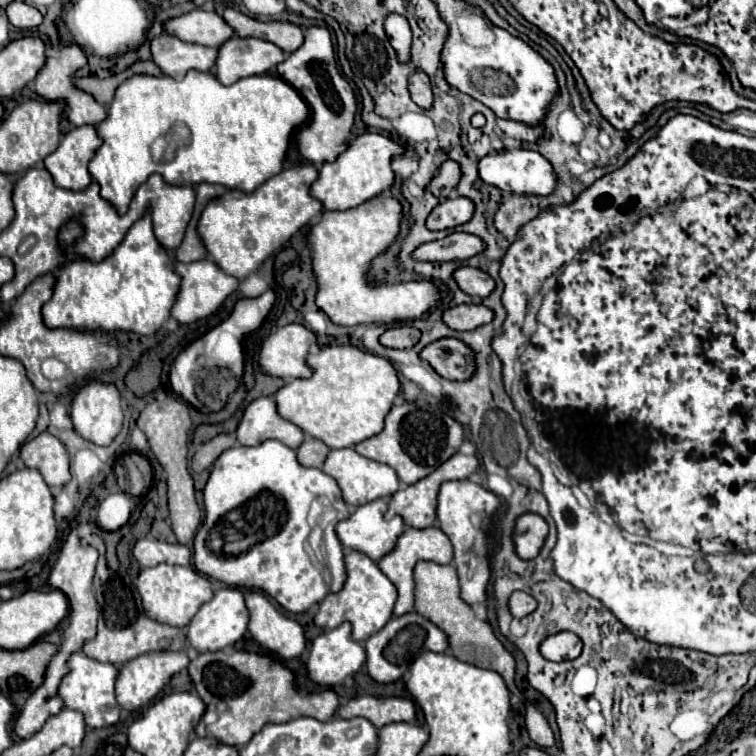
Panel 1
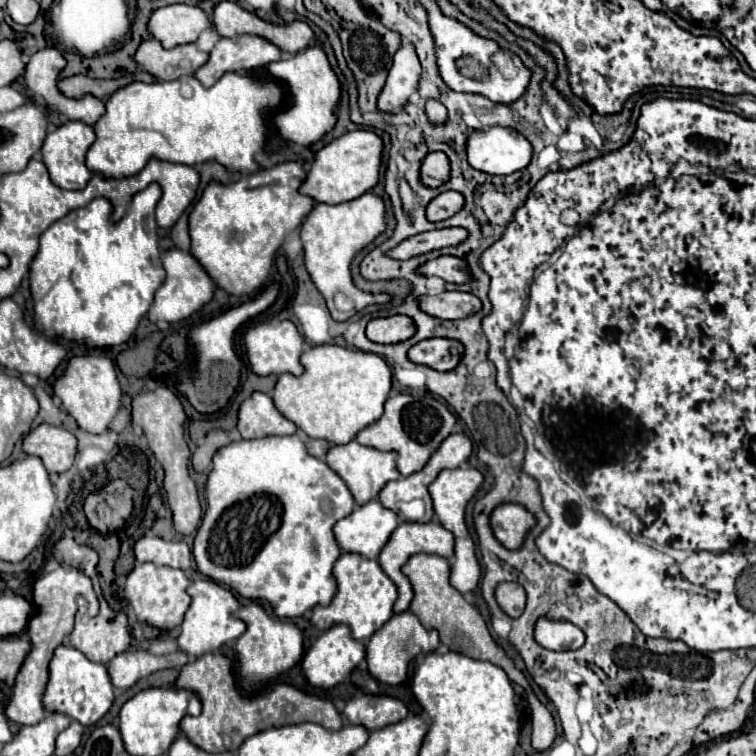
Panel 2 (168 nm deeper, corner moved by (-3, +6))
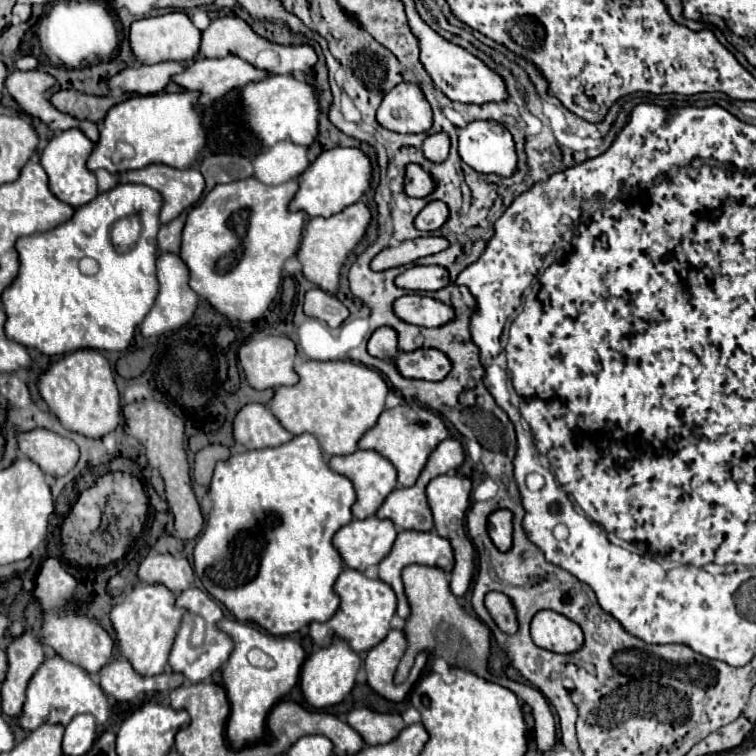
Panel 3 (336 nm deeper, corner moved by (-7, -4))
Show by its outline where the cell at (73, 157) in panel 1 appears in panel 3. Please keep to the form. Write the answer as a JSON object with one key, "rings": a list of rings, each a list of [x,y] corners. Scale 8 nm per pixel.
{"rings":[[[79,129],[63,131],[49,141],[45,151],[41,153],[41,165],[43,165],[45,173],[49,175],[49,189],[57,199],[61,199],[73,207],[81,207],[83,203],[89,203],[91,199],[95,199],[95,195],[99,193],[97,179],[85,167],[93,147],[95,145],[91,143],[91,139],[87,139],[87,135],[83,135],[83,131],[79,131]]]}

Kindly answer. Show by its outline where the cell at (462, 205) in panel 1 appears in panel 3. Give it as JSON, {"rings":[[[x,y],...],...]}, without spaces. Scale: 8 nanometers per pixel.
{"rings":[[[431,201],[417,215],[415,227],[421,229],[421,231],[435,231],[435,229],[439,229],[447,221],[447,215],[449,215],[447,203],[443,203],[443,201]]]}

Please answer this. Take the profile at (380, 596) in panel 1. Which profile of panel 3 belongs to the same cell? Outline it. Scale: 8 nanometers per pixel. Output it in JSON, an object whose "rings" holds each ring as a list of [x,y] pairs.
{"rings":[[[345,569],[345,571],[341,571],[341,575],[335,583],[335,591],[341,599],[339,609],[325,623],[311,623],[311,627],[309,627],[311,639],[319,647],[325,647],[331,643],[333,637],[341,637],[351,645],[351,649],[355,653],[363,653],[363,651],[369,651],[375,645],[379,645],[385,639],[387,631],[391,629],[391,617],[395,615],[395,609],[397,609],[397,597],[395,597],[393,589],[387,583],[383,583],[381,579],[369,579],[361,571]]]}

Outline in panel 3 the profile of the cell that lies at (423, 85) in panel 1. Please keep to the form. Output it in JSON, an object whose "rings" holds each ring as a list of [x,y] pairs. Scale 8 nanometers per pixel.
{"rings":[[[443,131],[431,133],[425,139],[425,143],[423,143],[423,153],[431,161],[445,161],[447,153],[449,153],[449,139],[447,139],[447,135],[443,135]]]}

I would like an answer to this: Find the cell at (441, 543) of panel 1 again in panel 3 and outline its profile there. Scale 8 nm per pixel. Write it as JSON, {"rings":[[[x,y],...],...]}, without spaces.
{"rings":[[[399,531],[397,533],[397,539],[393,543],[393,549],[391,553],[379,563],[379,579],[385,581],[397,595],[397,615],[401,619],[407,619],[409,613],[411,613],[411,607],[407,603],[407,597],[405,597],[405,591],[403,591],[403,581],[401,581],[401,571],[403,567],[411,565],[411,563],[419,563],[419,565],[435,565],[435,567],[441,567],[445,569],[445,573],[451,573],[453,569],[453,549],[451,549],[451,543],[443,537],[439,537],[435,531],[429,531],[429,533],[419,533],[419,531]]]}

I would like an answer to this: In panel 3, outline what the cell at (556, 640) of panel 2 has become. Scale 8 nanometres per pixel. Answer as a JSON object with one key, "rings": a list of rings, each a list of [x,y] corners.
{"rings":[[[539,611],[531,623],[533,643],[553,653],[575,653],[583,647],[583,631],[565,615],[555,611]]]}

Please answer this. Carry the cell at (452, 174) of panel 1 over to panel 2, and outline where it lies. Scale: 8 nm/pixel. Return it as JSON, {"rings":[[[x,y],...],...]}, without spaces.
{"rings":[[[427,153],[421,159],[421,183],[425,187],[439,187],[443,181],[447,181],[447,173],[451,171],[451,165],[447,161],[445,153]]]}

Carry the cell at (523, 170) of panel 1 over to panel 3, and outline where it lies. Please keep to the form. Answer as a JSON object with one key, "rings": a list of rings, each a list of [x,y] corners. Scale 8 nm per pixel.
{"rings":[[[473,121],[459,129],[459,155],[479,173],[495,173],[499,177],[511,177],[517,171],[517,153],[511,133],[497,121]]]}

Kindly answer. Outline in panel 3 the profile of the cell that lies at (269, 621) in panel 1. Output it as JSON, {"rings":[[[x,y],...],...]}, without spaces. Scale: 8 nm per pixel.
{"rings":[[[237,619],[219,621],[219,629],[229,633],[235,641],[235,649],[223,669],[223,687],[231,703],[227,737],[233,749],[241,749],[247,743],[265,739],[265,719],[273,705],[298,683],[305,651],[291,637],[277,637]]]}

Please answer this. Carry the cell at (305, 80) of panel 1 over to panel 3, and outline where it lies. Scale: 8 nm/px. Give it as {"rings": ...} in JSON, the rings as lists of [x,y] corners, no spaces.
{"rings":[[[269,75],[263,81],[249,83],[241,91],[247,125],[263,145],[271,147],[279,141],[291,139],[297,145],[309,147],[317,139],[319,129],[319,91],[307,81],[297,81],[293,75]]]}

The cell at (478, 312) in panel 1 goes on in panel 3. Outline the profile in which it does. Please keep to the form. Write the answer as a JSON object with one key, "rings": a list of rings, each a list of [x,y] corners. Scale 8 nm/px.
{"rings":[[[405,295],[393,303],[393,311],[399,319],[421,327],[443,327],[455,319],[455,309],[439,303],[437,299],[423,295]]]}

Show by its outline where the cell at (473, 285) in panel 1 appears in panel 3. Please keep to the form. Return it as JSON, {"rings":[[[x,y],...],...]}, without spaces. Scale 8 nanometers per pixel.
{"rings":[[[415,265],[395,279],[395,285],[407,291],[439,291],[447,283],[449,271],[439,265]]]}

